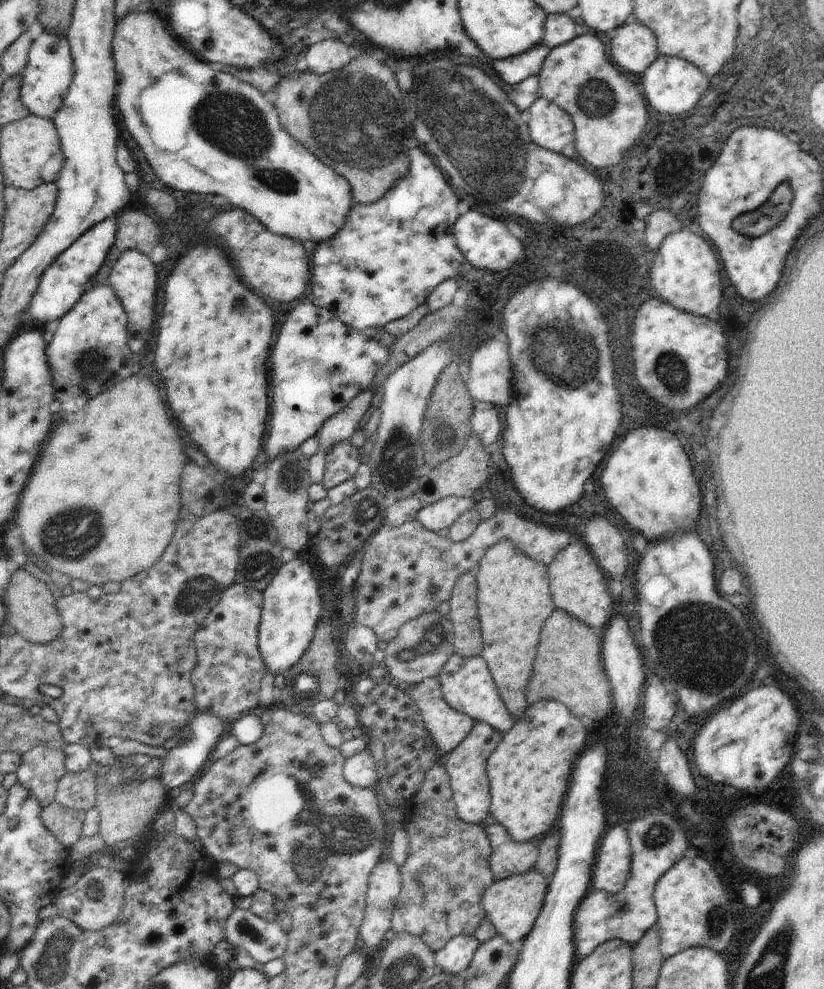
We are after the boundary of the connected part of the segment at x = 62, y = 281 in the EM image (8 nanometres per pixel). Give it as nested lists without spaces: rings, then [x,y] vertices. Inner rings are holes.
[[[110,216],[90,230],[87,230],[76,239],[52,264],[45,270],[40,278],[40,284],[30,308],[24,312],[24,320],[38,320],[38,324],[52,322],[52,326],[58,322],[67,312],[74,308],[74,304],[80,300],[82,294],[86,292],[85,286],[96,276],[100,266],[108,251],[114,244],[115,236],[118,230],[118,217]]]

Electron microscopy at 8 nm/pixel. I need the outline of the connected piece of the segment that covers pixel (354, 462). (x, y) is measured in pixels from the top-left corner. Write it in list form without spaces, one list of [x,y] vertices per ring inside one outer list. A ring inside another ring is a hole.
[[[350,438],[332,446],[325,458],[325,472],[322,480],[324,488],[329,491],[352,479],[361,465],[360,454],[360,448],[356,448]]]

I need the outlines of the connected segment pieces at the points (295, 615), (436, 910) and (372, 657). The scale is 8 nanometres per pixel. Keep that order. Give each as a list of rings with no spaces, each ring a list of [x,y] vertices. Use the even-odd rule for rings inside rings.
[[[300,558],[284,563],[263,590],[257,645],[267,670],[274,675],[284,675],[302,658],[320,623],[322,594],[318,593],[319,586],[312,576],[311,568],[308,562]]]
[[[438,763],[426,773],[420,790],[414,795],[412,816],[408,824],[402,826],[409,837],[409,848],[405,863],[399,867],[402,888],[396,900],[391,924],[396,933],[406,931],[417,936],[432,952],[436,952],[444,948],[455,936],[472,936],[480,921],[486,917],[486,912],[482,908],[482,897],[495,883],[490,868],[491,842],[482,824],[464,822],[457,815],[447,768]]]
[[[351,622],[344,646],[346,652],[360,663],[375,662],[379,656],[378,637],[366,625]]]

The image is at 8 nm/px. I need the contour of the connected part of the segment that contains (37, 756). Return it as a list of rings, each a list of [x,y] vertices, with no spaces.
[[[32,749],[22,755],[17,781],[36,796],[44,808],[55,800],[57,784],[64,776],[64,751]]]

